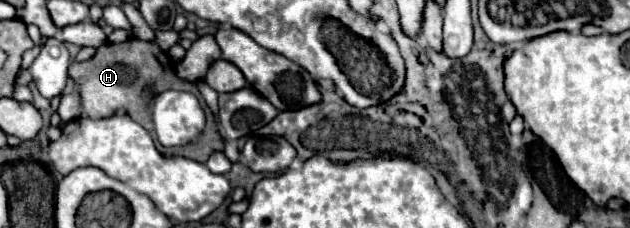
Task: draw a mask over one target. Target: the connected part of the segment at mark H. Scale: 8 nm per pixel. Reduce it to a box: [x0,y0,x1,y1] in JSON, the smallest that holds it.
[69,38,201,136]

